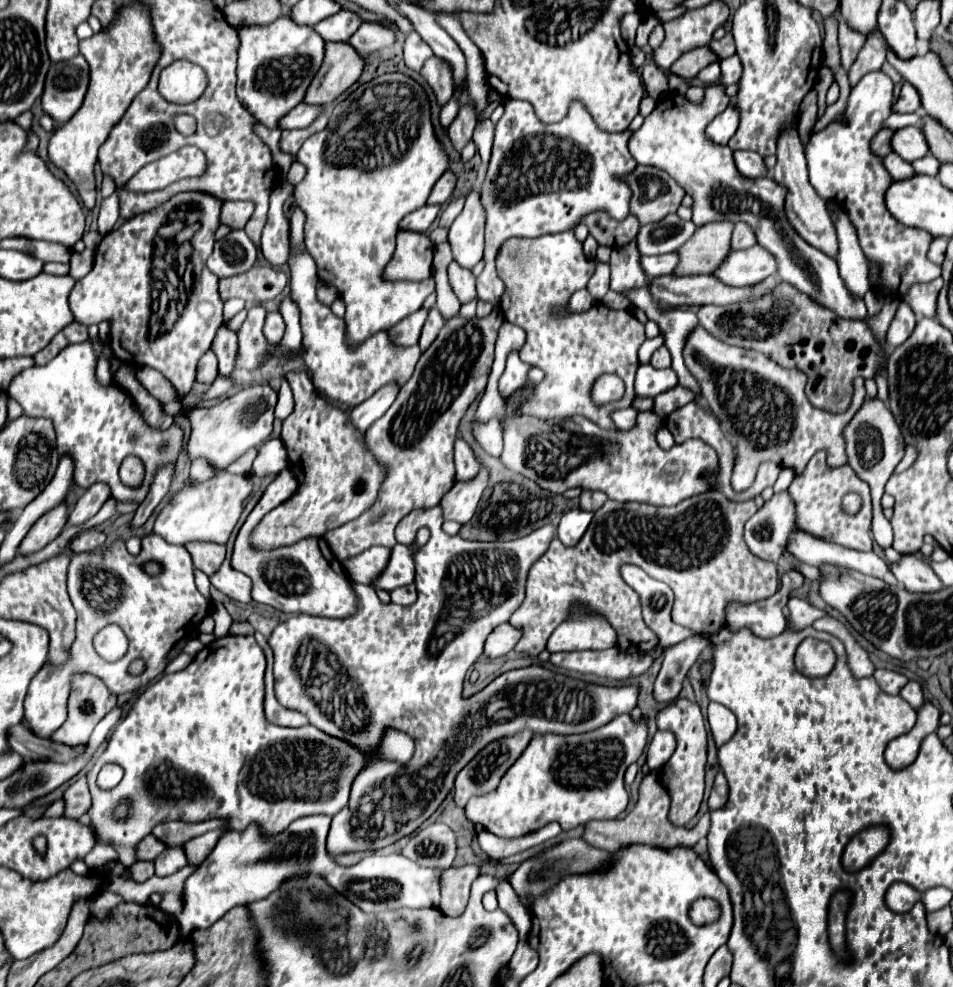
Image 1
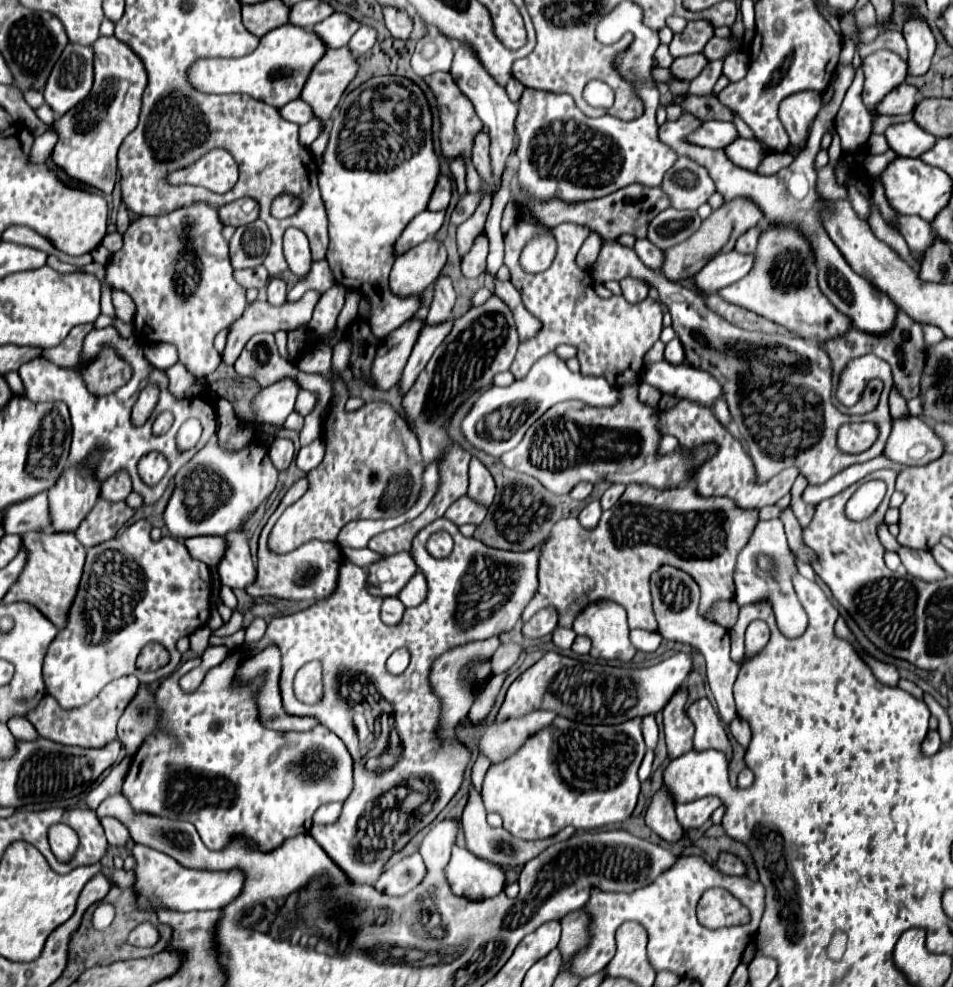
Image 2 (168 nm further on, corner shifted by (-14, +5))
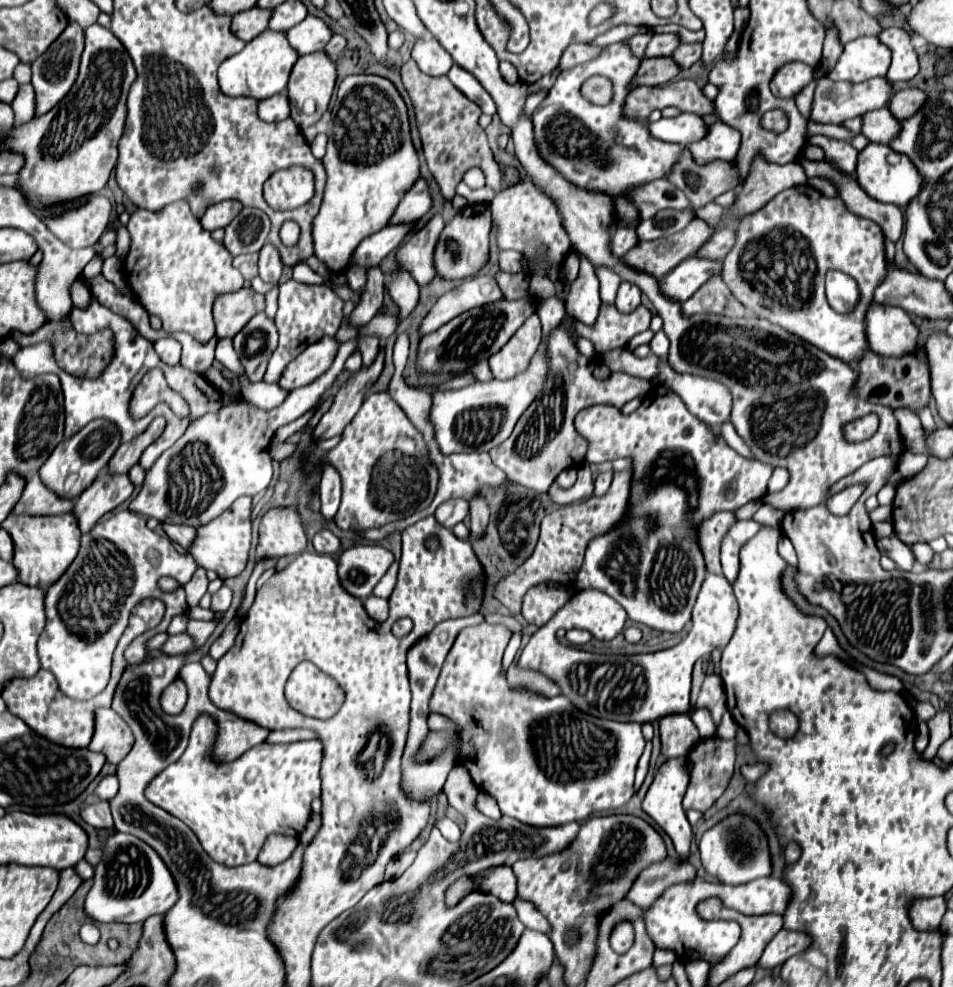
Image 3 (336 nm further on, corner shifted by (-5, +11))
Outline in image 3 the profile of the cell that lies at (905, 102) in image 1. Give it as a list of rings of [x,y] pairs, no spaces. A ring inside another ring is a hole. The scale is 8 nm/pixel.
[[[819,77],[815,97],[813,97],[813,103],[811,103],[809,121],[839,125],[839,123],[843,123],[847,119],[861,117],[867,111],[885,107],[889,97],[891,97],[891,85],[889,85],[889,81],[885,81],[885,77],[875,77],[875,79],[865,81],[865,83],[851,83],[851,81],[835,83],[835,81],[827,79],[827,77]]]

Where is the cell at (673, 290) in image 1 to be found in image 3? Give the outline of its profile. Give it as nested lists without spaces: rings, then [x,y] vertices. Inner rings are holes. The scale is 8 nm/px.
[[[811,185],[785,189],[753,215],[741,217],[737,225],[737,241],[723,259],[723,271],[721,271],[731,293],[757,317],[787,329],[789,333],[809,341],[817,349],[845,363],[861,361],[861,357],[867,351],[865,309],[869,309],[873,293],[881,283],[881,279],[885,279],[885,273],[887,273],[887,259],[885,259],[885,237],[881,227],[865,217],[849,213],[837,197],[825,197]],[[829,269],[839,269],[843,273],[849,273],[857,281],[860,298],[853,313],[847,315],[835,313],[827,303],[825,273]]]

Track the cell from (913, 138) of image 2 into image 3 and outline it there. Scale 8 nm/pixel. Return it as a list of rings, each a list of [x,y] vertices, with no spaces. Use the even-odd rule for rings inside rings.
[[[887,107],[863,115],[861,133],[873,143],[885,143],[887,145],[897,135],[899,129],[901,129],[899,121],[895,117],[891,117],[891,111]]]

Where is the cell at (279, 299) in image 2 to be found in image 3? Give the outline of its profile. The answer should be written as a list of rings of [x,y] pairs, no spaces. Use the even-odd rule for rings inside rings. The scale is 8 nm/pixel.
[[[267,243],[259,251],[259,277],[265,283],[277,283],[281,277],[281,269],[283,269],[283,261],[277,253],[277,247]]]

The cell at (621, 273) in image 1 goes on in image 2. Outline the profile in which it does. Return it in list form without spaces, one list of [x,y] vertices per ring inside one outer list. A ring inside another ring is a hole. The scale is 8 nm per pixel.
[[[626,277],[620,281],[622,285],[622,295],[628,303],[638,303],[644,301],[648,297],[648,289],[646,283],[642,283],[642,279],[634,279],[634,277]]]

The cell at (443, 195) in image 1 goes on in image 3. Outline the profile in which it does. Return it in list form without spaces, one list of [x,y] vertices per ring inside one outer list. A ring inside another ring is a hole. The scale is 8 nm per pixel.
[[[417,179],[415,185],[405,193],[401,203],[397,205],[399,209],[393,213],[389,219],[389,225],[399,225],[399,223],[413,223],[419,217],[423,217],[431,209],[431,195],[425,179]]]

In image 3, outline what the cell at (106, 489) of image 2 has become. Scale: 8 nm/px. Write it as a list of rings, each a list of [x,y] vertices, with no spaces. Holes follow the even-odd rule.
[[[155,417],[151,421],[151,425],[141,435],[137,435],[135,439],[131,439],[127,443],[121,443],[119,449],[115,451],[115,455],[109,461],[109,473],[129,473],[129,469],[139,461],[141,453],[157,437],[161,437],[163,429],[165,429],[165,419],[163,417]]]

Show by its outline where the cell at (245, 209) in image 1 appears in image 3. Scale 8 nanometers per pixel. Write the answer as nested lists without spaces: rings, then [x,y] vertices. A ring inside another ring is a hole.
[[[221,201],[215,203],[213,207],[209,207],[205,211],[205,215],[201,217],[201,225],[207,231],[215,231],[215,229],[225,229],[243,209],[243,205],[239,201]]]

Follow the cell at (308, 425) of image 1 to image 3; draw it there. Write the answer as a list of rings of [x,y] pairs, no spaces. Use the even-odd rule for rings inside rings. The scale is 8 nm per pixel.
[[[373,393],[363,401],[353,421],[345,427],[341,443],[325,455],[323,463],[331,463],[341,475],[343,495],[335,523],[345,531],[377,529],[405,519],[415,511],[427,509],[437,491],[439,473],[429,461],[423,435],[389,393]],[[393,453],[397,457],[391,457]]]

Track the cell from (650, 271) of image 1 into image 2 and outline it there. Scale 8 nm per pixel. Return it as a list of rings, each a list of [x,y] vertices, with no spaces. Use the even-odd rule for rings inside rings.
[[[638,239],[634,251],[638,253],[640,261],[642,261],[646,267],[654,267],[654,271],[660,271],[660,269],[662,269],[664,251],[658,249],[658,247],[654,247],[654,243],[650,243],[648,239]]]

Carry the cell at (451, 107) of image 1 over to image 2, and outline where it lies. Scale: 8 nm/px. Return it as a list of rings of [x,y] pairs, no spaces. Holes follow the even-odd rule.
[[[452,159],[452,163],[450,163],[450,169],[452,169],[452,175],[454,175],[456,183],[458,183],[460,195],[466,193],[466,185],[464,185],[464,173],[466,173],[466,167],[464,167],[464,165],[466,165],[466,163],[462,163],[462,159]]]

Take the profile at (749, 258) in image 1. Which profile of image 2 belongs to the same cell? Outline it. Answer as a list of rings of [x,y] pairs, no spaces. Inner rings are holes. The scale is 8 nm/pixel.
[[[738,251],[716,255],[708,261],[708,265],[696,275],[696,285],[704,293],[714,293],[750,273],[754,267],[754,255],[742,255]]]

